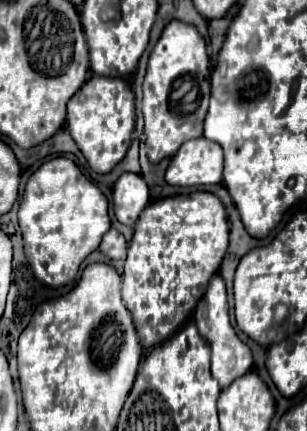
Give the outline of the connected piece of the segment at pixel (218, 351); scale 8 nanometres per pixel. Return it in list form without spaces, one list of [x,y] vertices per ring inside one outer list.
[[[221,275],[213,277],[213,281],[207,287],[205,297],[199,301],[199,305],[195,309],[195,325],[197,325],[199,333],[201,333],[201,337],[211,347],[211,375],[219,381],[221,389],[227,389],[237,377],[243,377],[245,373],[249,373],[253,369],[251,349],[245,343],[241,343],[235,329],[231,327],[225,281],[221,279]]]

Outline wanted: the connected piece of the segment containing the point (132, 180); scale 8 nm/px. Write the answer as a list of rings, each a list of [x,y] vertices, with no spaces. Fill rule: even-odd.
[[[123,173],[117,183],[113,185],[113,209],[115,209],[115,217],[119,219],[119,223],[133,227],[141,215],[141,211],[149,205],[149,187],[143,181],[141,175],[135,173]]]

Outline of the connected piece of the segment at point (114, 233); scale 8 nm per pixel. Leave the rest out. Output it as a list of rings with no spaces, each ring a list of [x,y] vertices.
[[[109,229],[109,233],[105,233],[101,245],[99,245],[99,251],[111,259],[111,261],[117,261],[117,259],[125,259],[127,257],[127,241],[123,239],[123,235],[117,231],[117,229]]]

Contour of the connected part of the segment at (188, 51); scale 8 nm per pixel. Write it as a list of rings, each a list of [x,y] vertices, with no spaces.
[[[171,21],[155,49],[151,51],[147,75],[143,81],[143,117],[145,145],[151,163],[173,157],[177,149],[189,141],[203,137],[203,119],[209,107],[209,57],[205,39],[193,25]]]

